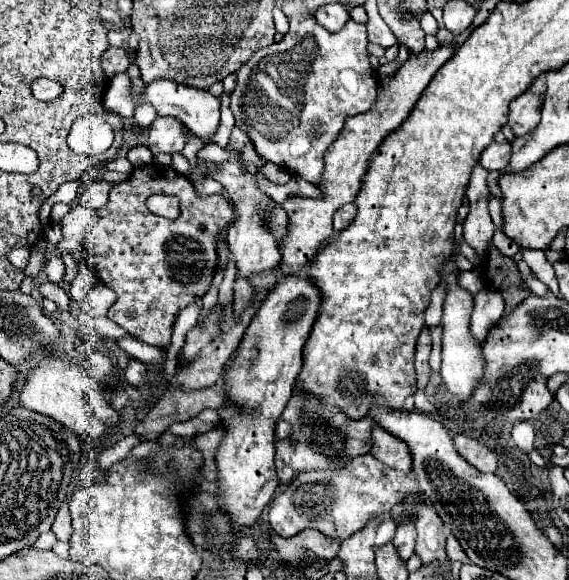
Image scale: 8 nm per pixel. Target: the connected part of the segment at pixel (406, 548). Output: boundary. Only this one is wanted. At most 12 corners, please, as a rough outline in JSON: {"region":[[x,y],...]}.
{"region":[[401,522],[393,544],[403,560],[415,552],[413,522]]}

